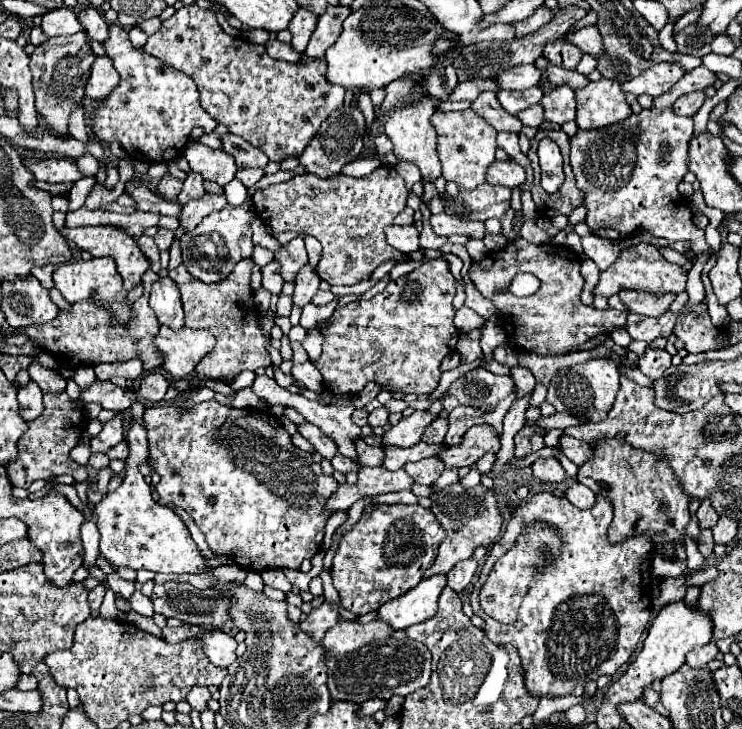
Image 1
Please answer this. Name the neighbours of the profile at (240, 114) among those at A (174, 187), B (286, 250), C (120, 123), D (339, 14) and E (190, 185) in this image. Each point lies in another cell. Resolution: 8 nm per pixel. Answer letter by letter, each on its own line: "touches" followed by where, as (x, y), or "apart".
A: apart
B: apart
C: touches (189, 77)
D: touches (314, 58)
E: apart

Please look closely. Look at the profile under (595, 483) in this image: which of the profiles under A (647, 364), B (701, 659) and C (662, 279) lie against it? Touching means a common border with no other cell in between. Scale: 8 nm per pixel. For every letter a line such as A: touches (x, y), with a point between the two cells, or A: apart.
A: apart
B: apart
C: apart

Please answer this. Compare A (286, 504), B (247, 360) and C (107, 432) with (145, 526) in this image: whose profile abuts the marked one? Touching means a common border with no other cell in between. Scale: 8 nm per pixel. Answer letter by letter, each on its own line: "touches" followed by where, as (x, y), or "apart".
A: touches (146, 438)
B: apart
C: touches (126, 429)

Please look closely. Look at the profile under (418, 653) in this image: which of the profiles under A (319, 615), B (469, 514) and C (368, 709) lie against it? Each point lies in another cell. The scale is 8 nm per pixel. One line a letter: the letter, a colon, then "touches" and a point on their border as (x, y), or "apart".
A: touches (328, 629)
B: apart
C: touches (372, 699)

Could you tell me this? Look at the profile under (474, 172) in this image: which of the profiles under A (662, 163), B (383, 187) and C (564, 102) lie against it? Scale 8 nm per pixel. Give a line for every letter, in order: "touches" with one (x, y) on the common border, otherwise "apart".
A: apart
B: apart
C: apart

